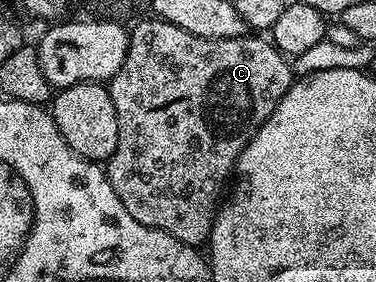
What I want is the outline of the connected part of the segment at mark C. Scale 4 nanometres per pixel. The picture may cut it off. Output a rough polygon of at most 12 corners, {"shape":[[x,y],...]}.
{"shape":[[129,27],[104,169],[202,248],[296,75],[265,37]]}

